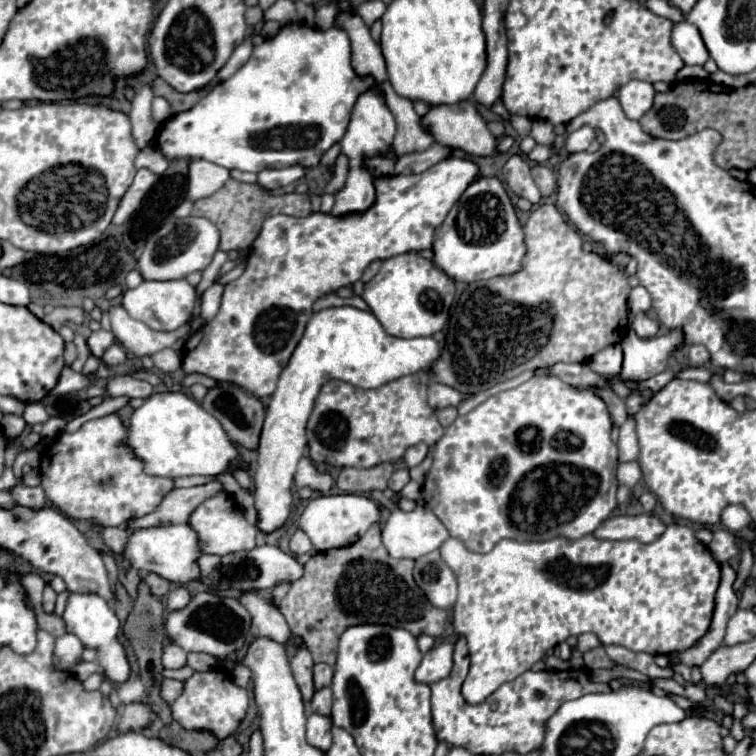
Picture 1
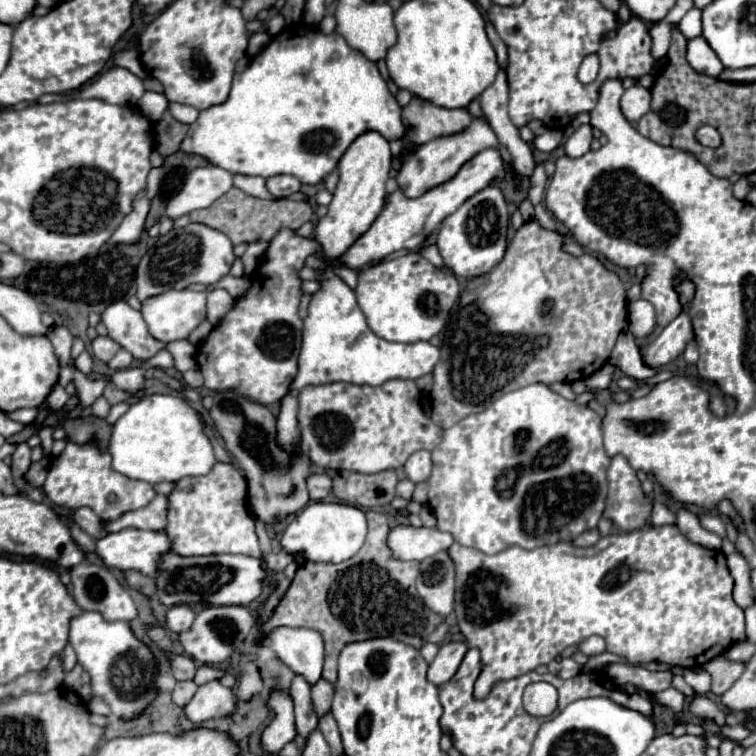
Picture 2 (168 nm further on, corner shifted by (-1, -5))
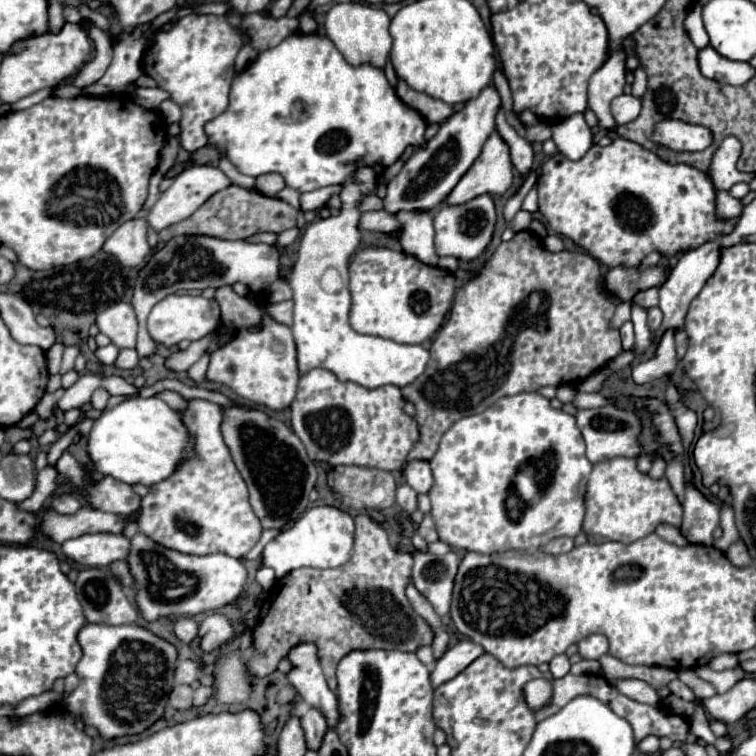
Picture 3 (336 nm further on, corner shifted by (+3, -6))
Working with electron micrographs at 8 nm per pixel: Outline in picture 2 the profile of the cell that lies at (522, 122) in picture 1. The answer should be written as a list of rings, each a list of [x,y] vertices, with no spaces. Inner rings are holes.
[[[548,129],[546,133],[538,135],[532,141],[532,145],[536,149],[540,149],[540,151],[552,151],[552,149],[556,149],[560,145],[560,139],[562,139],[562,131],[560,129]]]

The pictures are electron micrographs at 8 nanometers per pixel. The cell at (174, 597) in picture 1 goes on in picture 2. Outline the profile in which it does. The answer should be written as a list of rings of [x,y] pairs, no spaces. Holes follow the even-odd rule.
[[[184,603],[174,605],[166,613],[166,627],[174,633],[182,633],[192,625],[194,617],[196,617],[196,613],[188,605],[184,605]]]

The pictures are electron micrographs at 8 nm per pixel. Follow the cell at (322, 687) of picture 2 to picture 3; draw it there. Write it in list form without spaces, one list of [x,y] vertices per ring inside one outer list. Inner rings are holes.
[[[310,708],[310,710],[300,718],[300,724],[302,724],[304,736],[306,736],[306,746],[308,746],[310,750],[318,750],[320,744],[322,744],[324,732],[328,730],[326,718],[322,716],[322,712],[316,710],[316,708]]]

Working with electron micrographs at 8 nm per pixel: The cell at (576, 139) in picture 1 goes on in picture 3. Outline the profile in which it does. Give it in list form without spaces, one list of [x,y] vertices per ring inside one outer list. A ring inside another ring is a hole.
[[[572,114],[552,124],[552,140],[560,154],[568,160],[580,160],[594,144],[594,134],[584,120],[584,114]]]

